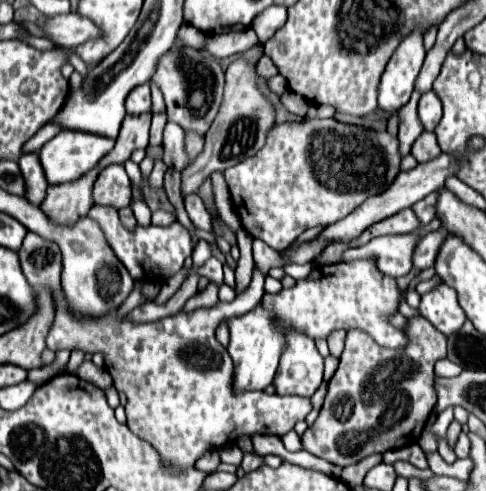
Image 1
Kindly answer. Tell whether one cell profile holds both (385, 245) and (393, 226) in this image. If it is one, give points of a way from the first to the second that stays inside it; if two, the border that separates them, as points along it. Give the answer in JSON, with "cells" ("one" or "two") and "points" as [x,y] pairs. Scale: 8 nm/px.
{"cells":"two","points":[[350,246],[360,247],[380,236],[397,236],[417,232]]}

